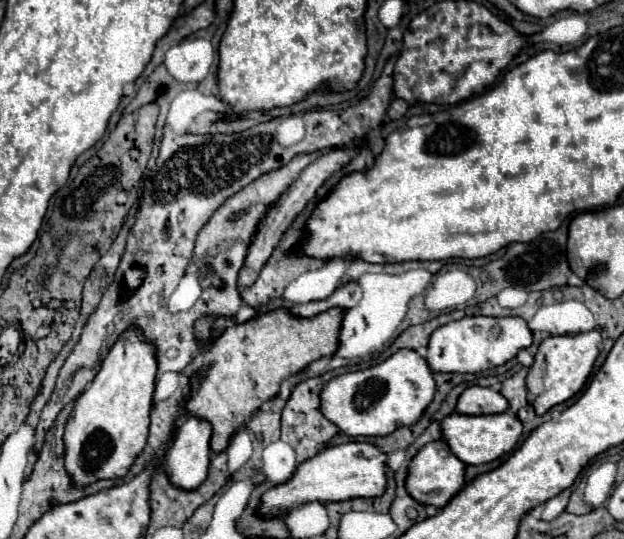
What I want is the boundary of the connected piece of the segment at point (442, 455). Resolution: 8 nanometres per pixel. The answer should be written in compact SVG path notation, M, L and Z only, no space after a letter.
M434 440L434 444L426 444L426 448L422 448L422 452L410 460L410 472L406 472L406 490L410 496L414 496L414 500L422 500L426 506L444 508L464 486L464 468L466 464L460 462L442 440Z

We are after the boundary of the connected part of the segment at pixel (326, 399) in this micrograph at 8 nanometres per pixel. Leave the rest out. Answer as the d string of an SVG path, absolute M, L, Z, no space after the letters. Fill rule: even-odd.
M398 350L384 362L334 376L322 388L322 412L346 436L388 436L400 426L412 426L432 402L436 384L426 360L414 350Z

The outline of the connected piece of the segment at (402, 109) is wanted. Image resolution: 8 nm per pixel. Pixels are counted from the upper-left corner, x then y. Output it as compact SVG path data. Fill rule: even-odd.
M394 98L388 112L386 112L386 116L388 118L402 118L406 114L406 110L408 110L408 102L402 100L402 98Z

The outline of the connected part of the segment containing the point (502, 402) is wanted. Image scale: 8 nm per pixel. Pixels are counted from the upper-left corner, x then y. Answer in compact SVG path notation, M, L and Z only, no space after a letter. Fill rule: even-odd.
M470 386L466 388L456 404L458 414L500 414L508 410L506 398L484 386Z

